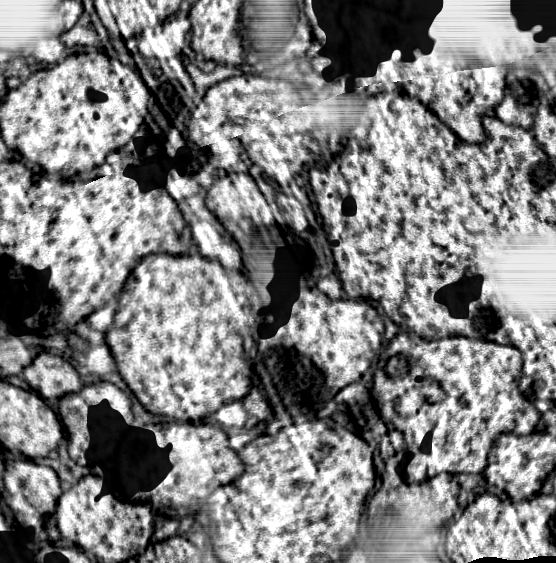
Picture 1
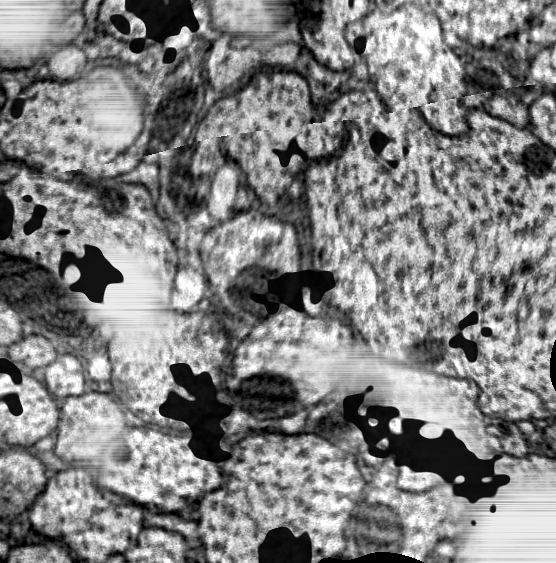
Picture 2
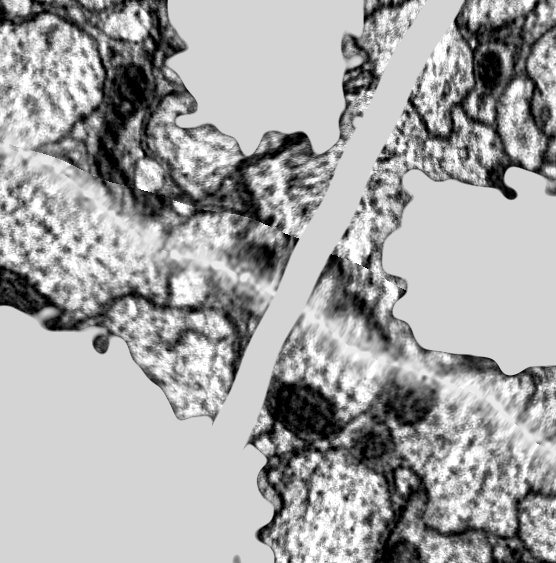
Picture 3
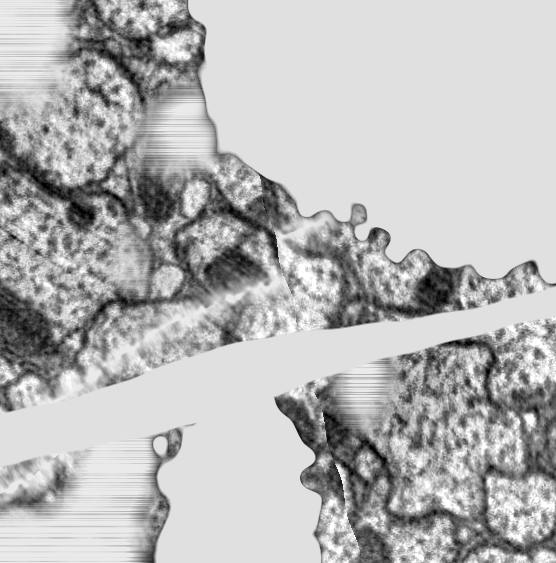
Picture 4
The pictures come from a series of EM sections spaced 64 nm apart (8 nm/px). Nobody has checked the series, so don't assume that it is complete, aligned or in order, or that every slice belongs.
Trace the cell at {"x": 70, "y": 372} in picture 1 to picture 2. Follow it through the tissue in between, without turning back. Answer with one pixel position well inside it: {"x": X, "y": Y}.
{"x": 67, "y": 376}

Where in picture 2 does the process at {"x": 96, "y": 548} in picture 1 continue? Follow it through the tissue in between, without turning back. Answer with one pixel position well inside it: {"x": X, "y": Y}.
{"x": 71, "y": 511}

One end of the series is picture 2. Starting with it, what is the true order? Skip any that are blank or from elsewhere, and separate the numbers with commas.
2, 4, 3, 1

